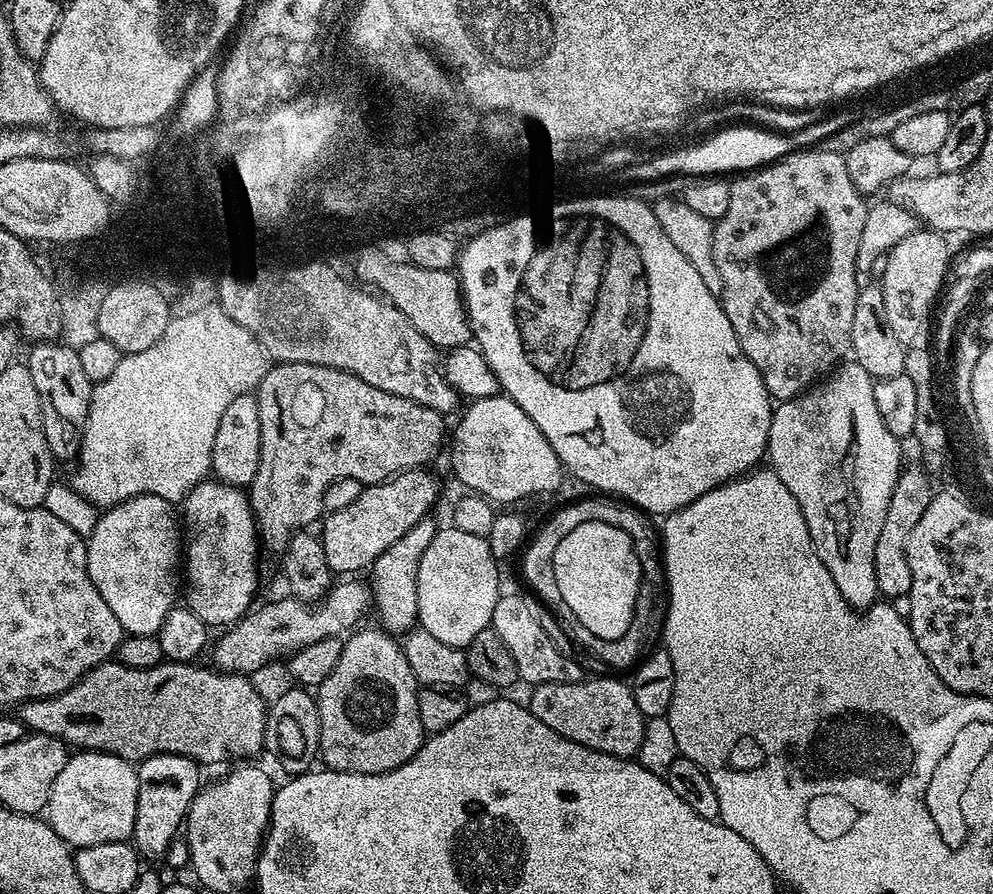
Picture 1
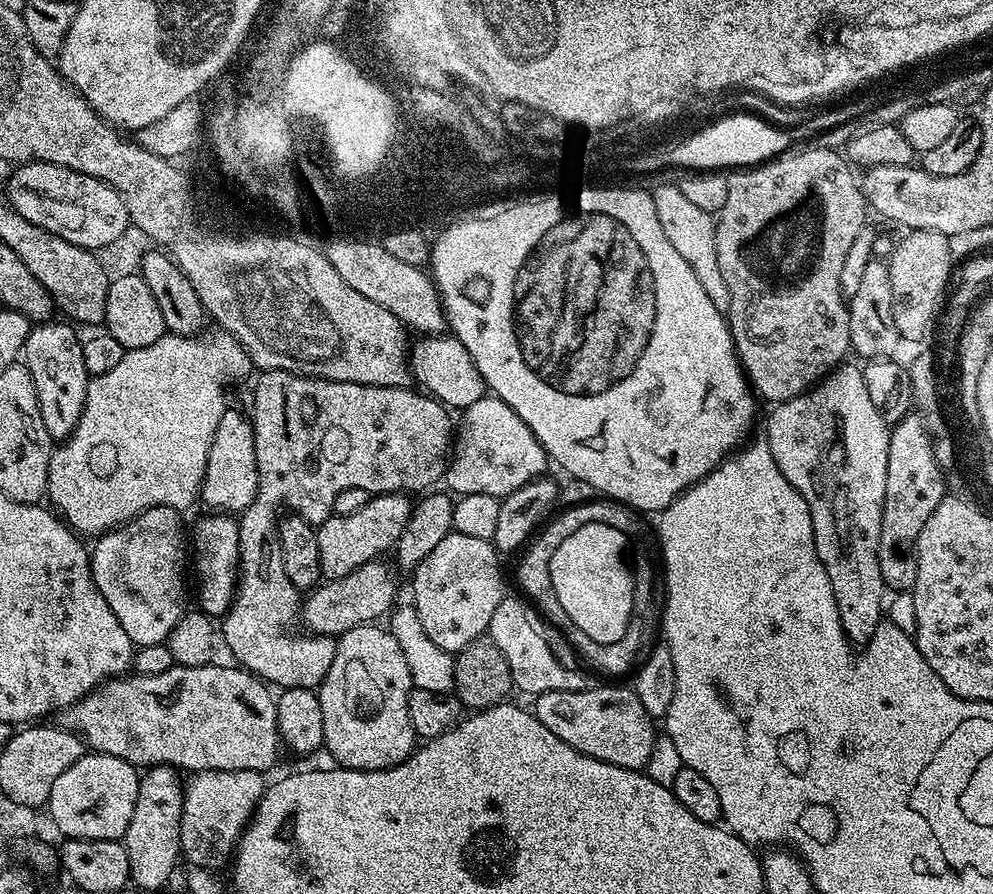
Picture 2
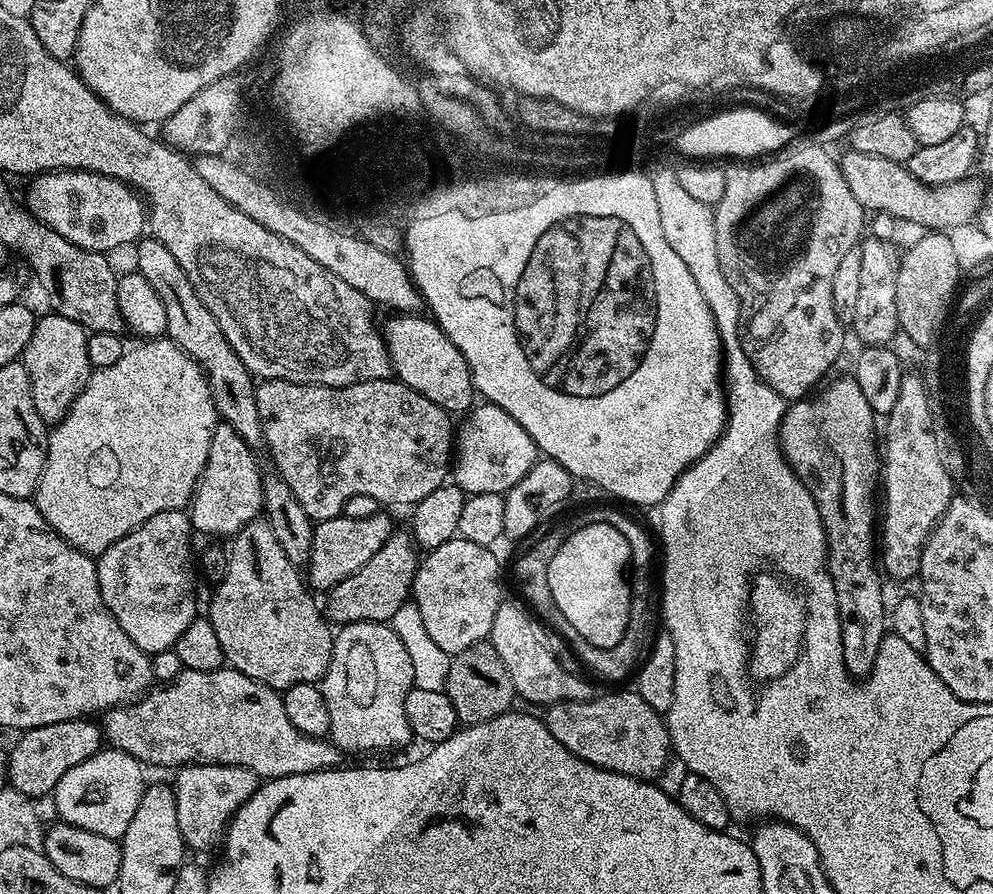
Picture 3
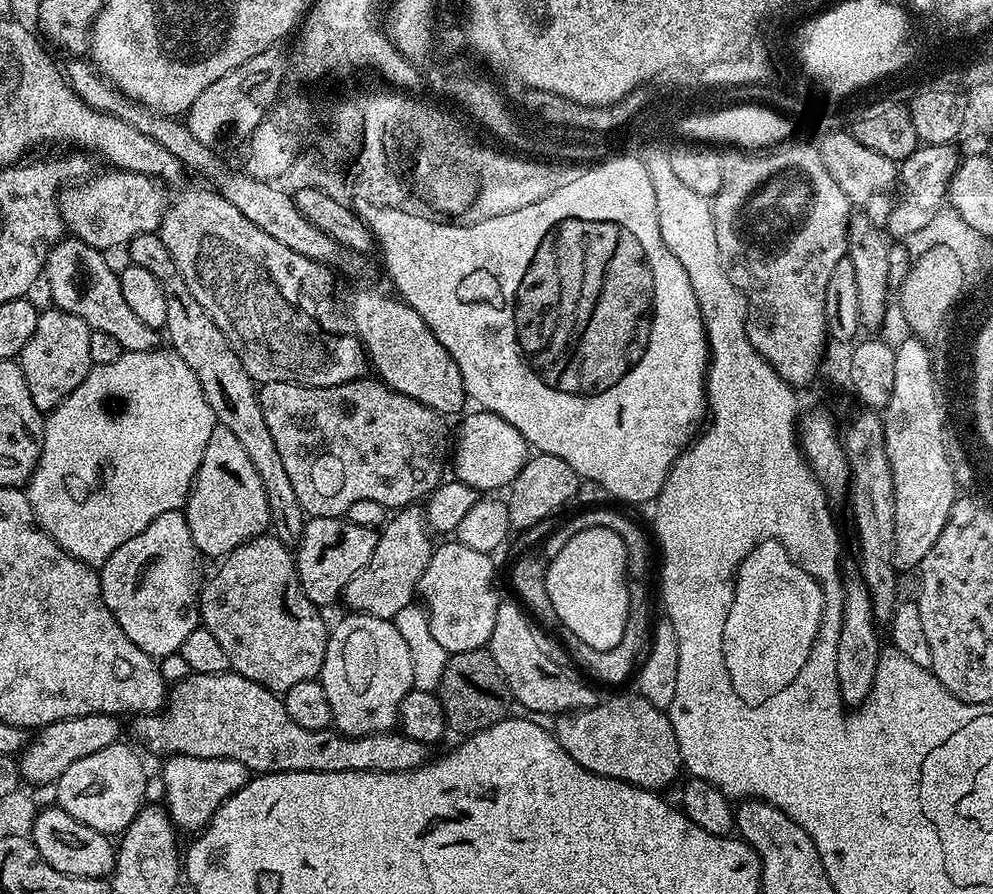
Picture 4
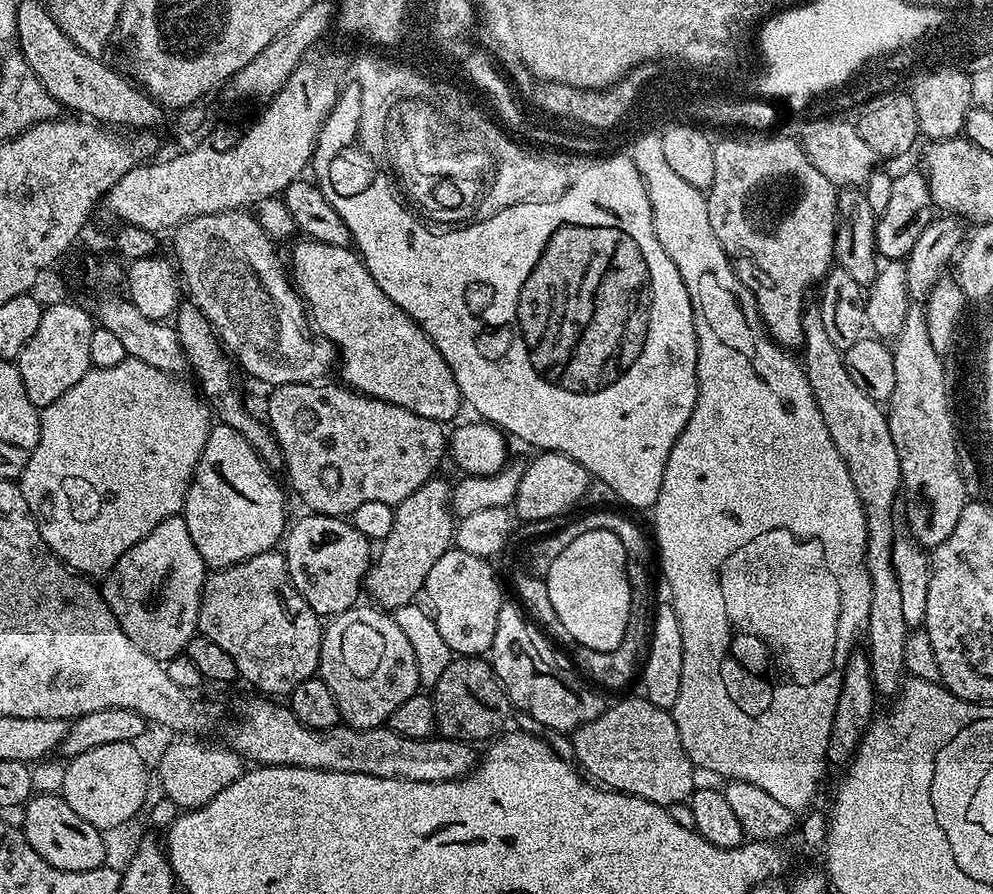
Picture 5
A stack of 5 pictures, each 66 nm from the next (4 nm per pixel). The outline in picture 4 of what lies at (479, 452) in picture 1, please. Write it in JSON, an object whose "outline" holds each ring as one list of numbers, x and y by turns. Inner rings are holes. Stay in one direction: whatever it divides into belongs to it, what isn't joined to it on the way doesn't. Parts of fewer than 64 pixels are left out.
{"outline":[[475,411,462,418,465,419,460,424,458,444,455,443,452,454,453,475,477,492,505,489,521,472,530,454,529,445,521,432,505,419,498,418,493,412]]}

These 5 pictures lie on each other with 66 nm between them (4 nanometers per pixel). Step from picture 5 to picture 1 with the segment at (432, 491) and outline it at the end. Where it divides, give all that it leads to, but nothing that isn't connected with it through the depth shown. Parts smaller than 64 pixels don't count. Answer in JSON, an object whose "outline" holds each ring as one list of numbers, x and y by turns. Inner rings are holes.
{"outline":[[359,579,341,580,344,580,341,584,340,581,333,583,328,593,315,604,304,604,300,600,285,598,285,600,272,600,261,608,253,607,247,615,225,631,228,633,217,644,215,641,211,645,210,653,212,652,213,660,211,663,221,672,251,674,272,661,291,657,292,653,300,652,306,646,314,646,314,642,340,638,351,633,367,612,369,615,370,596,365,585,363,588,356,581]]}

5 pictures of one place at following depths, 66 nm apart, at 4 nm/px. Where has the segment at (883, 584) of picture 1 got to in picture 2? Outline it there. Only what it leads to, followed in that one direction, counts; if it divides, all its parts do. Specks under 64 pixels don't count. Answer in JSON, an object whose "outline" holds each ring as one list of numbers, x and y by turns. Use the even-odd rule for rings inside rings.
{"outline":[[908,416,890,432,886,498,882,510,882,534,878,546,878,564,882,566,884,583,889,589,916,586,916,558,914,549,922,526,930,522,934,510,944,501,945,473,933,461,933,451,928,439,929,429,916,416]]}

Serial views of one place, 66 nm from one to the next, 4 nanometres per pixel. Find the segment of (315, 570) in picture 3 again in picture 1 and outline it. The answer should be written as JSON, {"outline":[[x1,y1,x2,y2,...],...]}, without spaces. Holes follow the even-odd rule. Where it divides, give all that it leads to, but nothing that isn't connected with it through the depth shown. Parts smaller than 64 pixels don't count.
{"outline":[[413,470,411,472,401,472,399,476,393,476,390,480,383,480,381,484,369,484,364,487,362,494,346,506,346,510,329,512,323,517,324,532,322,539,326,550,326,562,332,567,336,574,360,574,363,570,371,569,372,564,382,554,382,550,387,550,389,546,398,542,410,526,418,526,418,522,429,515,428,512,436,504,436,480,428,473,428,470]]}

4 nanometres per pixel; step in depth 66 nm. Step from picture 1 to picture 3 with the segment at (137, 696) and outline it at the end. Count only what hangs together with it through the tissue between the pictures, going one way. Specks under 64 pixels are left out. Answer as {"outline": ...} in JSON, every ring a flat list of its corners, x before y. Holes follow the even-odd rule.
{"outline":[[225,666,213,672,203,672,202,670,190,670,189,668,185,668,184,671,178,673,172,680,165,680,159,686,149,688,140,699,132,701,131,704,125,704,118,708,110,708,104,712,102,716,102,731,105,741,107,741,111,747,121,748,123,752,130,754,134,759,140,761,141,765,149,766,148,764,153,764,156,768,179,770,183,768,185,764,242,766,243,768,254,770,254,774,264,780,273,780,274,778,293,776,294,774,324,772,327,768,339,768,342,764,342,760,340,760,342,759,342,753,340,749,332,745,331,739,302,734,302,732,290,722,290,718,286,718,284,697,277,689,266,686,262,682,258,682,254,678,242,674,238,669,231,666]]}

